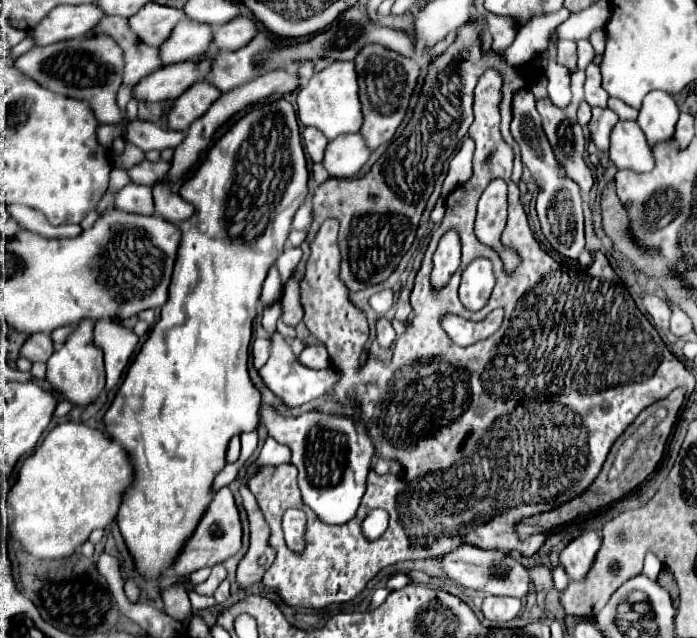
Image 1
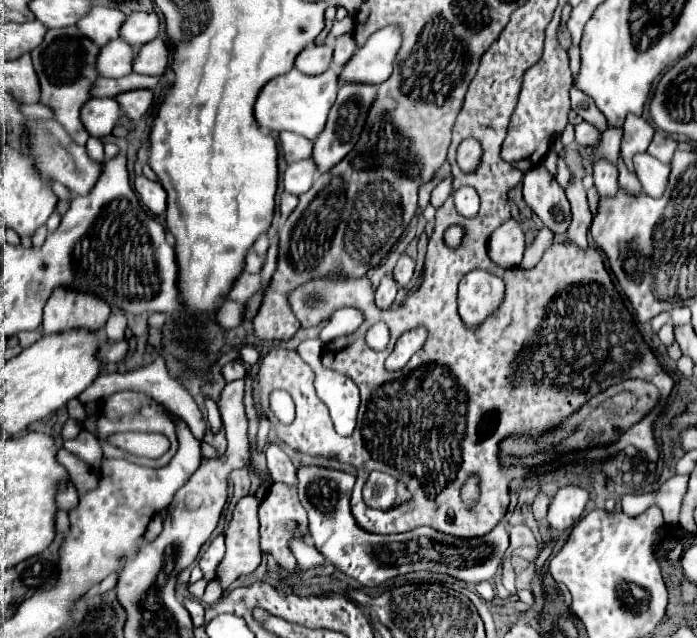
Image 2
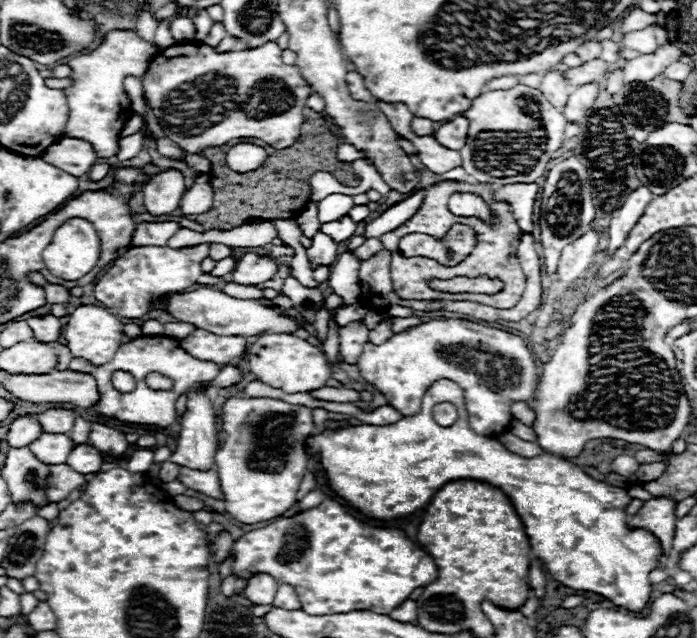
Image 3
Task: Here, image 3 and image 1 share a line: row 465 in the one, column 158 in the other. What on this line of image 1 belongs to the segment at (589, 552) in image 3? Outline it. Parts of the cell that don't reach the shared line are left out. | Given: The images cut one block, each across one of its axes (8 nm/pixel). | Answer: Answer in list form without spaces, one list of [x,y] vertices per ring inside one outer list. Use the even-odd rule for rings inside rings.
[[[276,100],[274,104],[264,104],[262,108],[252,108],[250,112],[246,112],[240,120],[236,120],[236,124],[232,124],[228,128],[226,134],[220,136],[220,140],[216,140],[208,148],[208,154],[204,156],[200,166],[190,174],[190,178],[186,178],[182,182],[180,196],[194,206],[196,214],[190,216],[190,220],[186,220],[182,224],[182,240],[180,240],[180,246],[178,246],[176,266],[174,266],[174,274],[172,274],[172,282],[170,282],[170,290],[168,290],[168,302],[162,306],[160,320],[152,326],[152,330],[148,334],[148,340],[144,342],[144,346],[136,354],[132,366],[128,368],[128,372],[124,376],[124,382],[120,384],[112,404],[108,406],[108,410],[104,414],[106,434],[110,438],[114,438],[116,442],[120,442],[120,446],[128,452],[132,468],[134,468],[132,482],[130,482],[130,486],[126,488],[126,492],[122,496],[122,504],[120,504],[116,520],[118,520],[120,532],[122,532],[122,536],[126,540],[126,546],[128,546],[130,554],[136,560],[136,568],[138,568],[138,572],[144,578],[156,578],[156,576],[164,574],[168,570],[168,566],[172,564],[172,560],[182,550],[184,542],[190,538],[190,534],[196,528],[196,524],[200,522],[208,502],[212,500],[210,498],[212,480],[226,464],[226,448],[228,448],[230,438],[236,436],[236,434],[254,430],[258,426],[260,392],[252,386],[252,382],[248,378],[248,344],[250,344],[250,336],[252,336],[252,320],[256,316],[262,282],[264,282],[264,278],[268,274],[268,268],[282,254],[286,236],[290,232],[292,216],[298,210],[300,202],[304,202],[306,194],[308,194],[306,158],[304,158],[304,150],[302,150],[302,142],[300,142],[300,134],[298,134],[296,112],[294,112],[292,104],[286,102],[286,100]]]

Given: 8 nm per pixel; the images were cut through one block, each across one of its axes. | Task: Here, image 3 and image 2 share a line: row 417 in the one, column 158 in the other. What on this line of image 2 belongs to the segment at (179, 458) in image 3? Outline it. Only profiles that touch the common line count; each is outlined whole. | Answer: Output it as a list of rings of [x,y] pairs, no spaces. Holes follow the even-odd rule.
[[[138,175],[134,180],[134,190],[141,204],[146,206],[152,214],[160,216],[166,210],[166,192],[160,182],[152,182],[146,176]]]

